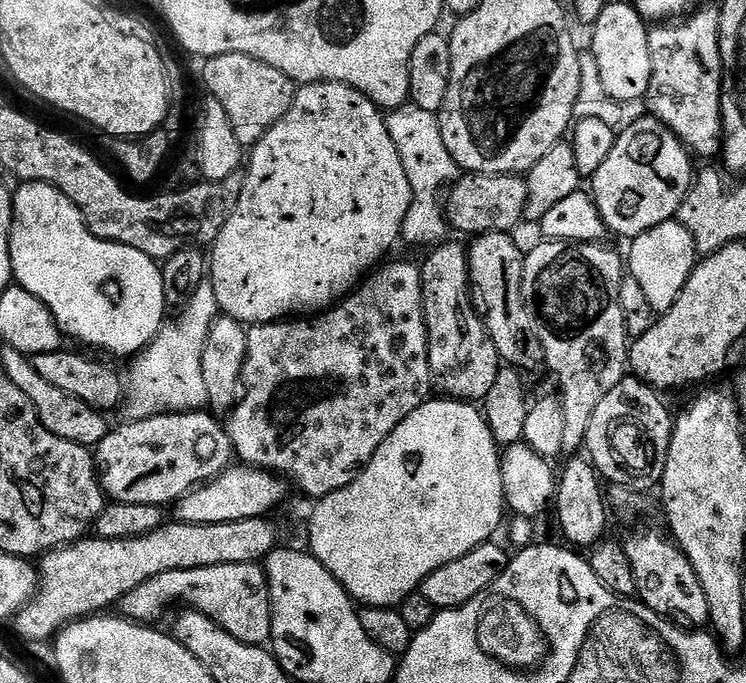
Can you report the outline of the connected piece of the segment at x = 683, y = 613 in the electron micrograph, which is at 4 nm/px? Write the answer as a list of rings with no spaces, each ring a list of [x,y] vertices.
[[[636,532],[622,544],[626,558],[630,558],[630,570],[634,570],[639,603],[671,620],[678,628],[703,629],[713,613],[710,606],[706,606],[702,582],[698,582],[698,574],[694,574],[686,554],[661,532]]]

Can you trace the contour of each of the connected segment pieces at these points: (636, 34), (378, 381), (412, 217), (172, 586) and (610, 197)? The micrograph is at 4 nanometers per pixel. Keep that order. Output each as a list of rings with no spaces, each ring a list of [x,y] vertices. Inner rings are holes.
[[[610,2],[598,14],[595,24],[591,25],[592,56],[596,59],[596,76],[600,79],[600,88],[612,100],[621,100],[628,104],[631,100],[643,101],[648,94],[650,78],[652,77],[652,59],[650,58],[650,28],[639,10],[631,3],[616,4]]]
[[[387,264],[377,267],[347,298],[311,318],[292,318],[287,322],[258,324],[247,329],[248,353],[244,359],[242,395],[237,399],[236,407],[226,416],[226,431],[232,439],[235,455],[239,459],[241,456],[244,459],[241,461],[245,465],[275,472],[289,481],[292,479],[306,495],[312,496],[311,498],[329,496],[334,494],[334,490],[342,490],[346,486],[350,486],[350,482],[354,482],[354,478],[358,478],[360,471],[367,466],[370,458],[376,453],[378,446],[382,446],[385,438],[411,412],[418,410],[420,404],[429,399],[433,387],[420,268],[412,264]]]
[[[409,102],[401,108],[391,109],[386,119],[388,133],[390,138],[394,138],[394,146],[398,146],[398,154],[402,158],[402,166],[406,166],[406,178],[410,178],[412,191],[410,210],[406,210],[406,222],[402,222],[400,231],[403,243],[435,246],[450,232],[442,193],[456,183],[462,169],[454,162],[450,150],[446,150],[446,142],[442,142],[440,118],[437,113],[422,110],[418,105]]]
[[[259,563],[255,564],[223,564],[222,566],[206,566],[190,570],[170,570],[166,574],[158,574],[158,578],[150,578],[138,586],[138,590],[130,590],[130,594],[122,597],[118,605],[121,617],[133,622],[156,622],[160,612],[167,610],[171,604],[187,606],[206,614],[222,630],[226,630],[234,638],[247,644],[267,645],[272,638],[272,599],[268,589],[267,571]]]
[[[644,114],[629,128],[620,128],[614,150],[590,177],[590,195],[609,233],[635,238],[654,226],[673,219],[692,188],[693,157],[684,143],[661,120]]]

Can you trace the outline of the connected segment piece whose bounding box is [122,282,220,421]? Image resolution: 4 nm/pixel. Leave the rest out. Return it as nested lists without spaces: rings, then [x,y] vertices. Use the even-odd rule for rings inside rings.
[[[206,282],[179,313],[176,325],[165,326],[151,344],[131,361],[132,373],[126,376],[126,399],[122,405],[129,421],[148,420],[152,416],[166,416],[174,412],[195,412],[208,402],[206,378],[202,374],[204,347],[208,329],[217,320],[220,307],[214,286]]]

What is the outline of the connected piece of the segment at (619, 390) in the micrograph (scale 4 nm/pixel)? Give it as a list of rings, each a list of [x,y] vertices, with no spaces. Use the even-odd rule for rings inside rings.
[[[626,378],[602,398],[598,410],[590,418],[590,430],[586,434],[584,443],[587,455],[597,472],[609,485],[621,488],[630,488],[634,492],[647,493],[648,488],[655,489],[664,479],[664,467],[670,450],[670,438],[672,437],[673,413],[668,413],[666,405],[660,401],[661,393],[657,389],[649,388],[643,380]]]

